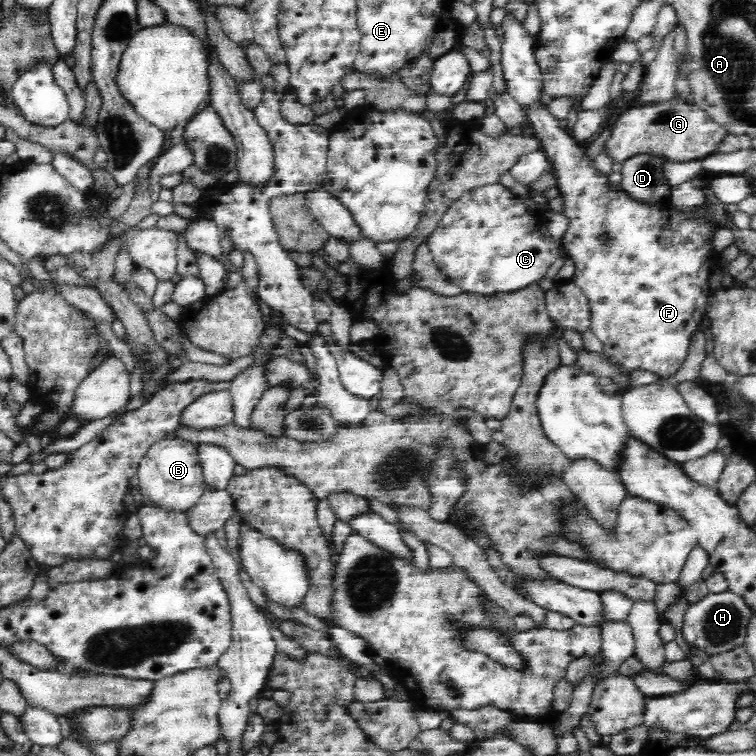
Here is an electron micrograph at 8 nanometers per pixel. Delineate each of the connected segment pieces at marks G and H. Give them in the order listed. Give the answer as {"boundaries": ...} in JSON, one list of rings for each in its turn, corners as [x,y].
{"boundaries":[[[[676,100],[676,103],[654,103],[651,105],[640,105],[639,107],[630,107],[616,118],[610,132],[610,138],[604,142],[602,151],[608,153],[612,162],[624,162],[627,158],[636,154],[655,154],[662,156],[670,162],[686,162],[691,160],[702,160],[711,154],[717,152],[718,145],[728,134],[727,129],[718,126],[707,116],[700,107],[692,102]]],[[[730,590],[707,594],[686,609],[680,639],[710,656],[722,654],[745,644],[748,623],[752,615],[752,609],[739,594]]]]}

